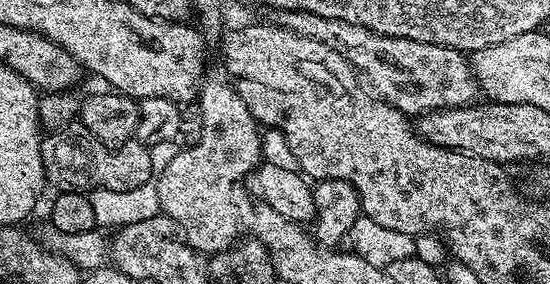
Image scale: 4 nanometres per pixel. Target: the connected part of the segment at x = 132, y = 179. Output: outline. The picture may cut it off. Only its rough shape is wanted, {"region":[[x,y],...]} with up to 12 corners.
{"region":[[78,120],[43,138],[62,192],[125,192],[153,178],[151,151],[106,146]]}

